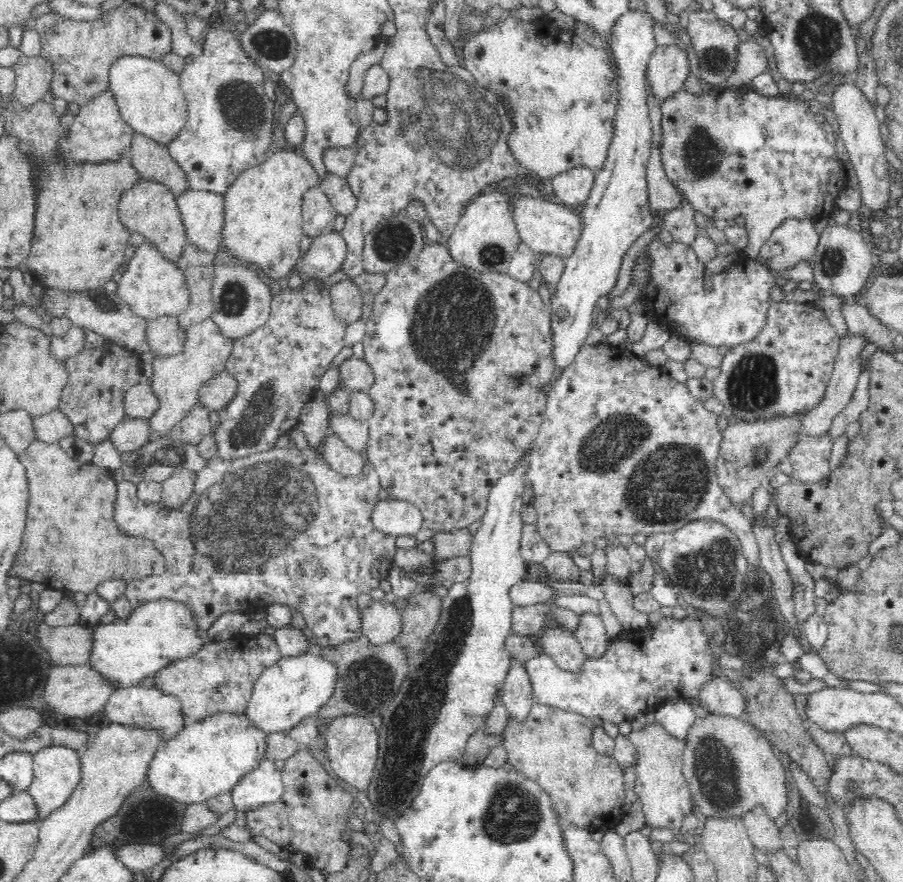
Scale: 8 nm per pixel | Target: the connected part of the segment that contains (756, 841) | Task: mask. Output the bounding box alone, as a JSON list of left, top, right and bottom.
[743,808,780,854]

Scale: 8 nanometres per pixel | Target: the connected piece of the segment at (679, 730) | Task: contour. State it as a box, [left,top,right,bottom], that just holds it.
[654,700,696,739]

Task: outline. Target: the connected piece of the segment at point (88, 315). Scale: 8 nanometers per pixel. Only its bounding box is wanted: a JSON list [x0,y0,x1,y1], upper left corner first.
[43,284,152,354]

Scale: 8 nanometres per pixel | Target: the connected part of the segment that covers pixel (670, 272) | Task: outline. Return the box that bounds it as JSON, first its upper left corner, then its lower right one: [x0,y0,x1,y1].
[634,236,777,349]

